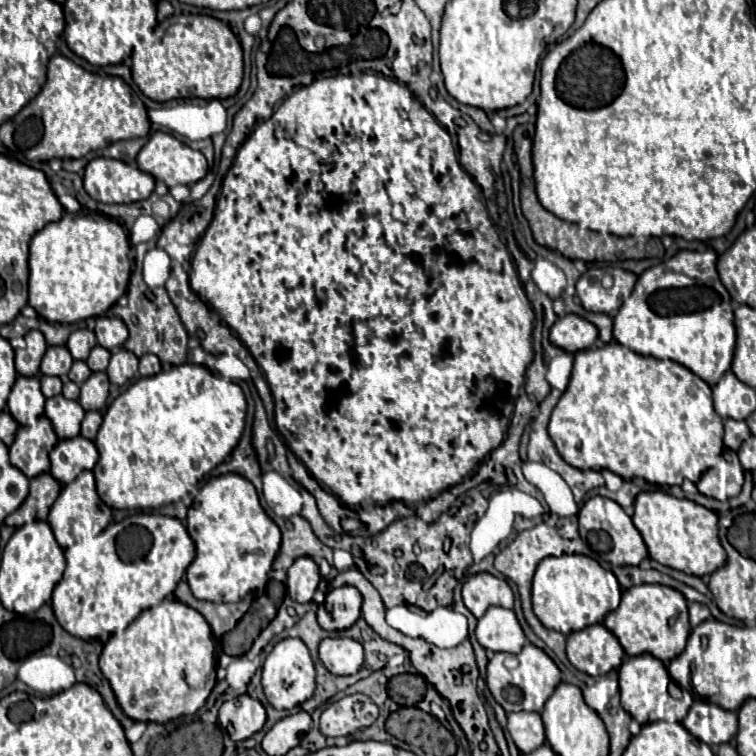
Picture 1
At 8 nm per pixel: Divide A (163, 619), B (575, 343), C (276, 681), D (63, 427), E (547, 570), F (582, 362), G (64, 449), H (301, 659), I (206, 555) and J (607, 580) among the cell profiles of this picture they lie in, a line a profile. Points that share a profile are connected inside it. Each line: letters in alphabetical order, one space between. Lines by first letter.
A
B
C H
D
E J
F
G
I

